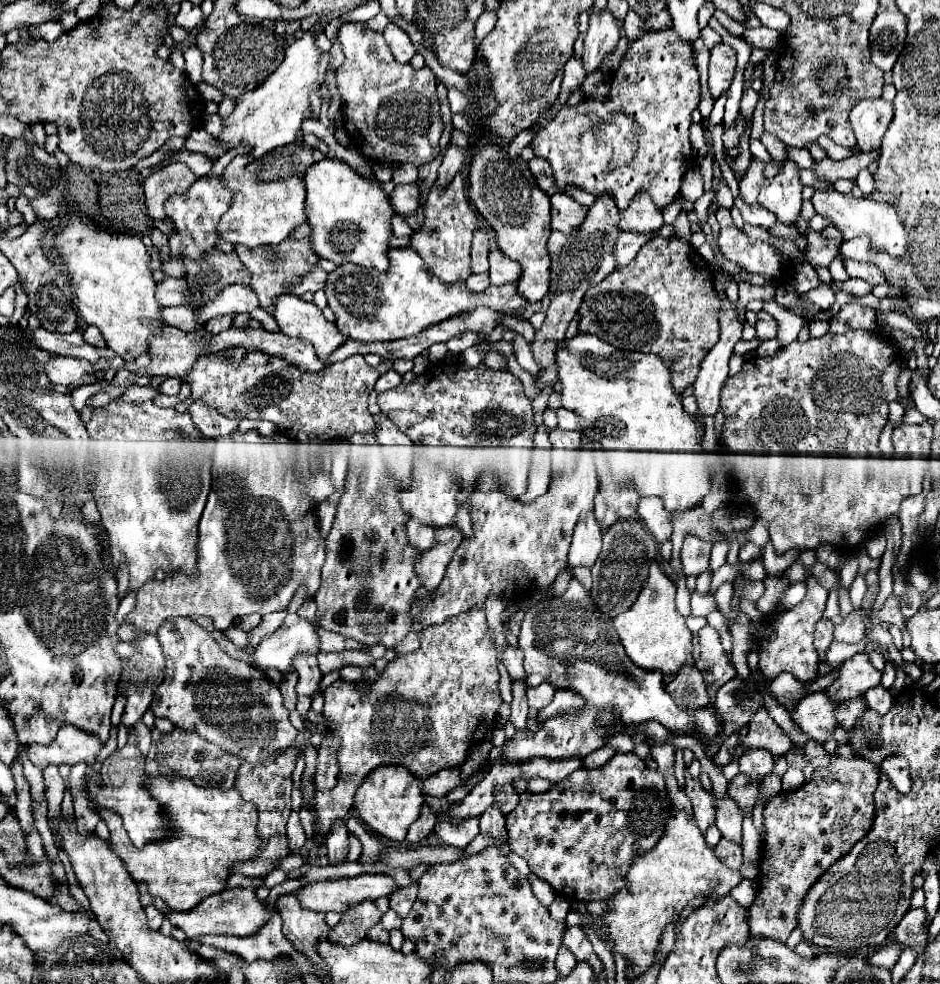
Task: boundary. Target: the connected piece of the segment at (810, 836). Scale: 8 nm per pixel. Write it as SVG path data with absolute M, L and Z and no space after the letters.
M836 757L830 767L814 769L810 781L806 781L796 791L780 791L774 797L768 797L764 803L764 841L760 851L760 877L758 879L758 895L754 903L748 907L748 925L750 935L768 937L780 943L786 943L788 935L796 927L796 913L802 905L810 885L826 873L826 869L836 863L842 855L846 855L856 841L860 841L872 827L874 821L874 789L878 785L878 767L864 757L842 759Z

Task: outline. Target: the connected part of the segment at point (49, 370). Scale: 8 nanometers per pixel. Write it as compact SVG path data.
M50 355L50 363L46 363L46 377L50 379L50 383L66 387L96 383L94 367L90 365L90 361L66 355Z

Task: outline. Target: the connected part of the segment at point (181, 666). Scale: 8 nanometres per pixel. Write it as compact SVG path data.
M188 617L168 619L156 635L166 659L164 681L150 703L156 717L166 717L184 731L196 731L252 765L262 765L294 746L298 731L290 723L282 693L260 669L228 657L212 635Z

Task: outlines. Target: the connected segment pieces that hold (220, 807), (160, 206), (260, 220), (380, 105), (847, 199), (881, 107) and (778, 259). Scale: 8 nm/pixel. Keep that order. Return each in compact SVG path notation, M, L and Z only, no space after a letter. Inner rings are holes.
M148 777L146 789L152 799L160 801L162 815L170 823L168 837L146 843L144 849L136 849L122 827L122 819L110 811L98 811L100 819L110 829L110 847L124 861L130 877L136 883L144 883L152 897L160 897L174 911L190 911L204 897L220 893L224 881L230 875L230 865L234 861L244 861L256 857L262 845L256 833L256 807L244 801L238 791L226 789L206 789L196 787L186 777Z
M170 163L154 171L144 179L148 215L152 219L164 219L164 201L174 193L186 191L196 179L198 177L186 167L186 163Z
M284 145L262 159L250 159L250 155L236 155L234 161L226 167L222 177L228 181L228 187L236 193L230 209L220 217L218 231L220 237L232 245L278 245L288 239L302 223L306 223L306 191L304 191L304 173L314 165L312 149L298 145Z
M344 23L338 29L338 41L344 51L344 65L336 75L338 93L344 103L344 127L348 129L354 143L360 147L360 153L380 161L380 163L414 163L416 167L430 163L438 155L438 141L444 131L440 117L440 103L436 95L436 75L430 67L414 69L402 65L390 53L384 35L380 31L364 27L364 23Z
M834 189L816 191L816 195L812 197L812 203L816 213L832 219L832 225L842 231L844 239L866 237L870 241L872 251L886 251L890 257L902 257L906 253L908 235L906 235L906 229L902 227L902 219L894 205L882 203L882 201L870 201L866 197L854 199L852 195L838 193Z
M862 99L850 111L850 123L858 139L860 151L874 151L880 147L882 135L886 133L894 117L892 103L878 99Z
M718 209L716 219L720 223L720 239L718 245L722 245L722 255L734 263L738 263L742 269L778 279L780 271L784 271L784 257L768 243L756 241L748 237L744 231L740 231L730 217L730 209Z

